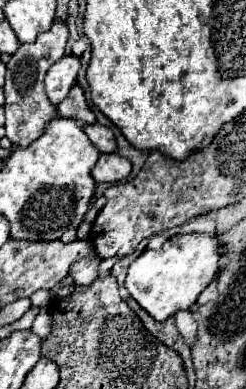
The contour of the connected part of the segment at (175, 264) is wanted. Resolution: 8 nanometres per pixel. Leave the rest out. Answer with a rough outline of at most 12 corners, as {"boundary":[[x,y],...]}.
{"boundary":[[175,235],[143,251],[125,289],[157,321],[191,309],[219,241]]}

